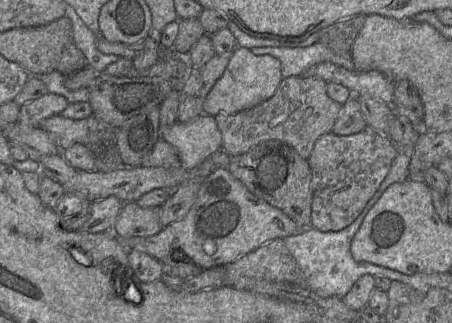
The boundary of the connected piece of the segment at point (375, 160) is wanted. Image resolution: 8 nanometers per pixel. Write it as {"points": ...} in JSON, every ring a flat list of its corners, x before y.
{"points":[[370,126,347,136,331,131,319,137,308,158,312,175,312,227,337,232,352,224,388,175,397,153,398,147,389,137]]}

